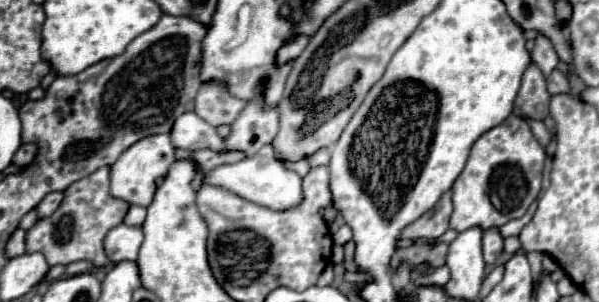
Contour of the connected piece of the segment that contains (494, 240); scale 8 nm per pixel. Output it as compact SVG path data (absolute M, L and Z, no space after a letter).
M496 227L484 231L482 245L484 245L484 261L486 261L488 265L496 263L496 259L498 259L500 253L502 253L502 237L500 237L500 233L498 233Z

